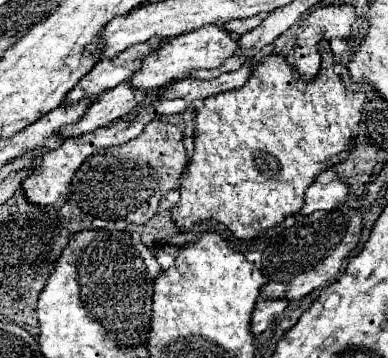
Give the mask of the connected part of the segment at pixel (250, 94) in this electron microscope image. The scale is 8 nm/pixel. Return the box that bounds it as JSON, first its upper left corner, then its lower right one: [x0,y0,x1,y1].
[173,40,367,240]

